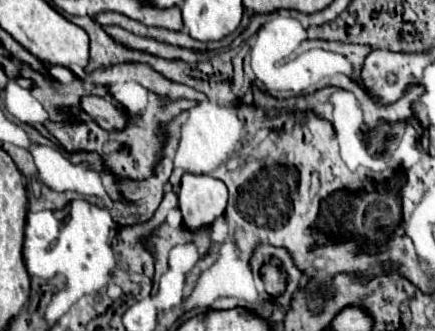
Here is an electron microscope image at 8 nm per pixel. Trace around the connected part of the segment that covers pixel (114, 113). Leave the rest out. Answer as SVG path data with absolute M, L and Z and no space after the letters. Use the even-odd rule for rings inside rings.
M96 95L80 97L80 109L102 129L110 131L110 129L122 129L126 125L122 109L102 97L96 97Z

